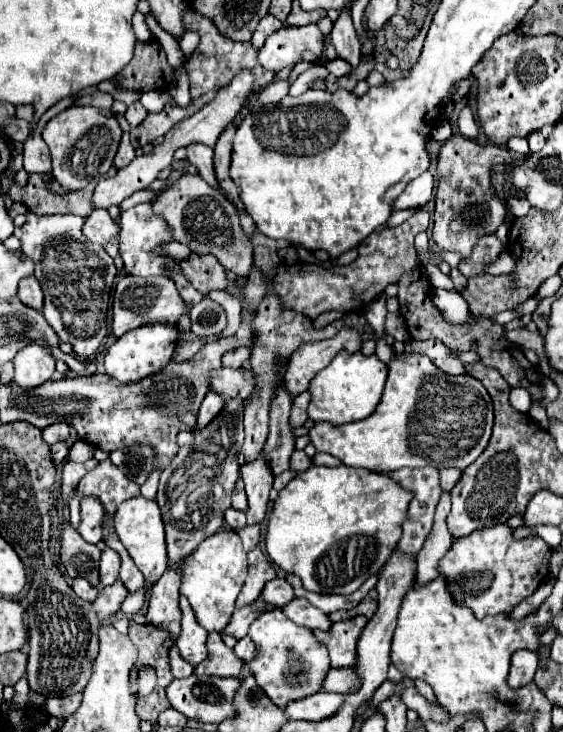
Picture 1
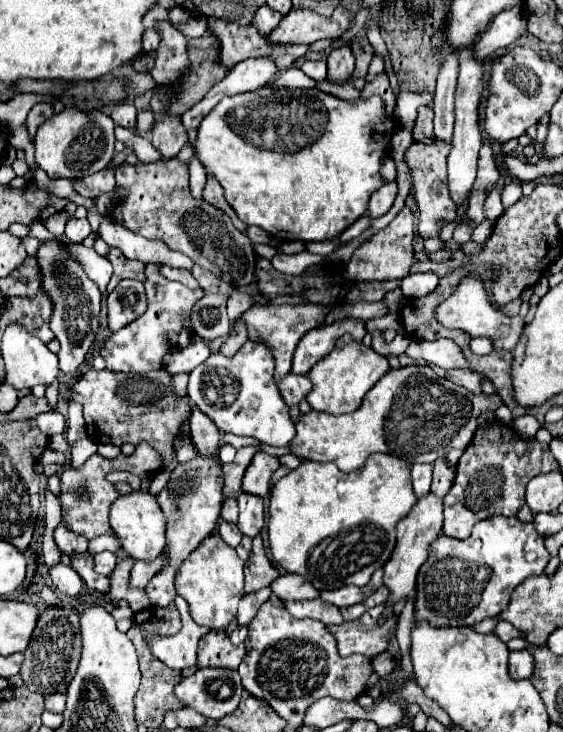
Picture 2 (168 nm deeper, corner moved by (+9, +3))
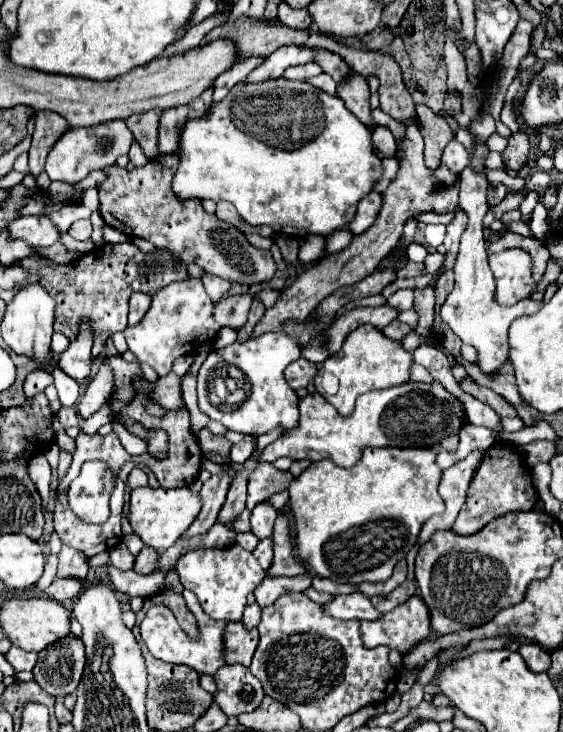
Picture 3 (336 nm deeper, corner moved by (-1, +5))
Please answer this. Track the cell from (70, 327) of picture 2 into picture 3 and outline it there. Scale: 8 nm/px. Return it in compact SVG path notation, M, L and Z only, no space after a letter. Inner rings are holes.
M81 320L77 328L77 338L69 344L69 348L63 354L59 354L59 368L77 382L81 382L89 376L91 370L93 326L89 324L89 320Z

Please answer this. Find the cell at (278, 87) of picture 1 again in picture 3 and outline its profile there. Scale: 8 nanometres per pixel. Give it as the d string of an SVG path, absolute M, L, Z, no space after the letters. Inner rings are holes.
M319 74L319 76L313 76L313 78L309 78L307 80L309 84L313 84L315 88L321 88L323 92L327 92L327 94L335 94L335 80L329 76L329 74Z

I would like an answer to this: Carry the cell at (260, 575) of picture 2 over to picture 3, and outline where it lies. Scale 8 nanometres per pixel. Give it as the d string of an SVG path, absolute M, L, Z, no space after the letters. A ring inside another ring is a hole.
M279 514L273 530L273 564L267 570L267 576L299 576L305 574L305 566L297 564L293 558L291 538L289 538L289 516Z

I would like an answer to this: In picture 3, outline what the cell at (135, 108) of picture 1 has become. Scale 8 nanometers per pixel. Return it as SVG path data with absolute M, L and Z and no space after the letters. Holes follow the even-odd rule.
M145 112L145 116L129 116L129 120L125 120L129 130L133 132L135 140L143 146L145 154L149 158L157 156L157 128L159 128L159 116L157 112Z

